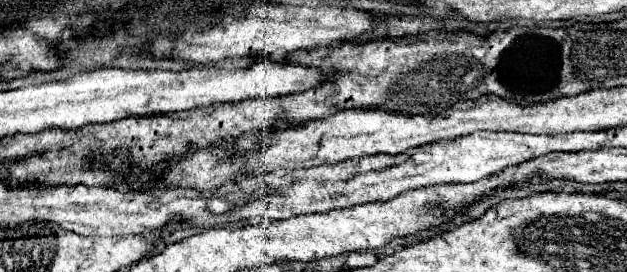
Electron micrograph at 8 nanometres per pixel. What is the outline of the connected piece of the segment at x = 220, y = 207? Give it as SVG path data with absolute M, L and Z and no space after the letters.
M218 197L208 199L208 211L212 211L214 215L222 215L222 213L230 211L232 207L234 207L234 203L224 203L224 199L218 199Z

